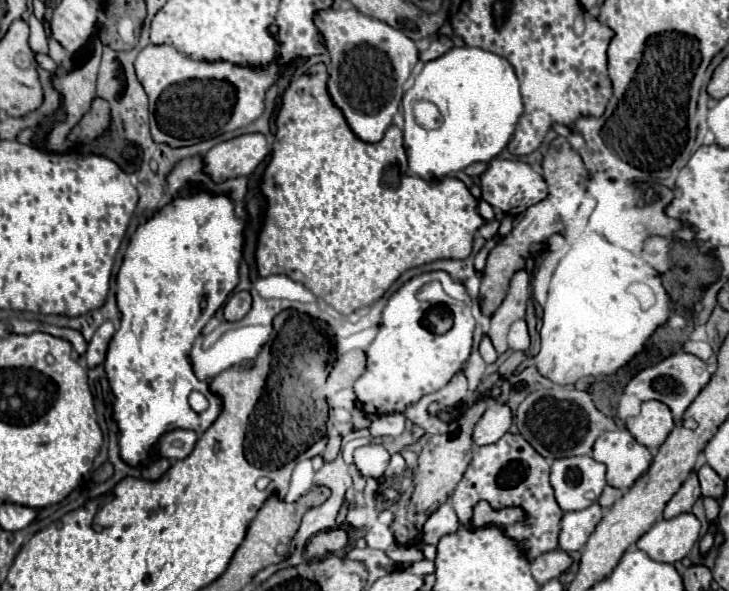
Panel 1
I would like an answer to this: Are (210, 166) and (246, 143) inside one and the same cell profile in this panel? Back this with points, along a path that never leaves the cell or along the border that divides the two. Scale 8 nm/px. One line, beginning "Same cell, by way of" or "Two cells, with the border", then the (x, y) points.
Same cell, by way of (230, 154)

